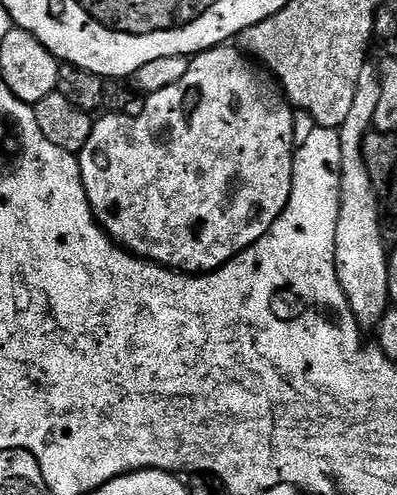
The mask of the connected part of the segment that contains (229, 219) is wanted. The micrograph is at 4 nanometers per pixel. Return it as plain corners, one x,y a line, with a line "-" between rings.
223,45
210,51
201,51
190,59
190,68
176,85
168,85
168,89
160,89
160,93
146,95
146,104
139,115
135,113
106,113
95,122
92,137
88,137
88,145
77,152
80,173
84,181
86,196
90,208
98,218
98,223
106,230
107,235
125,247
131,255
138,256
159,267
169,267
172,271
183,273
209,273
223,267
236,258
241,251
247,251
252,244
260,241
264,233
280,217
280,213
288,205
288,197
292,193
292,173
294,172
294,139
295,108
291,107
286,92
282,90
277,78
263,69
255,60
247,57
237,46

